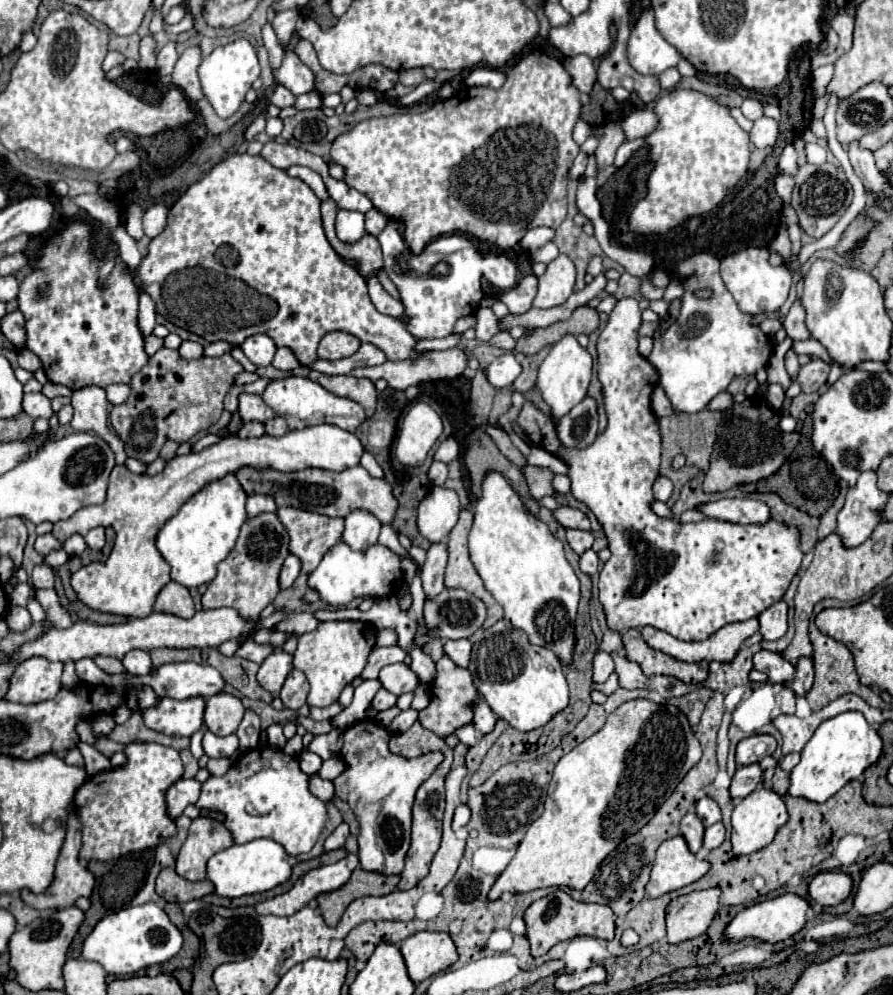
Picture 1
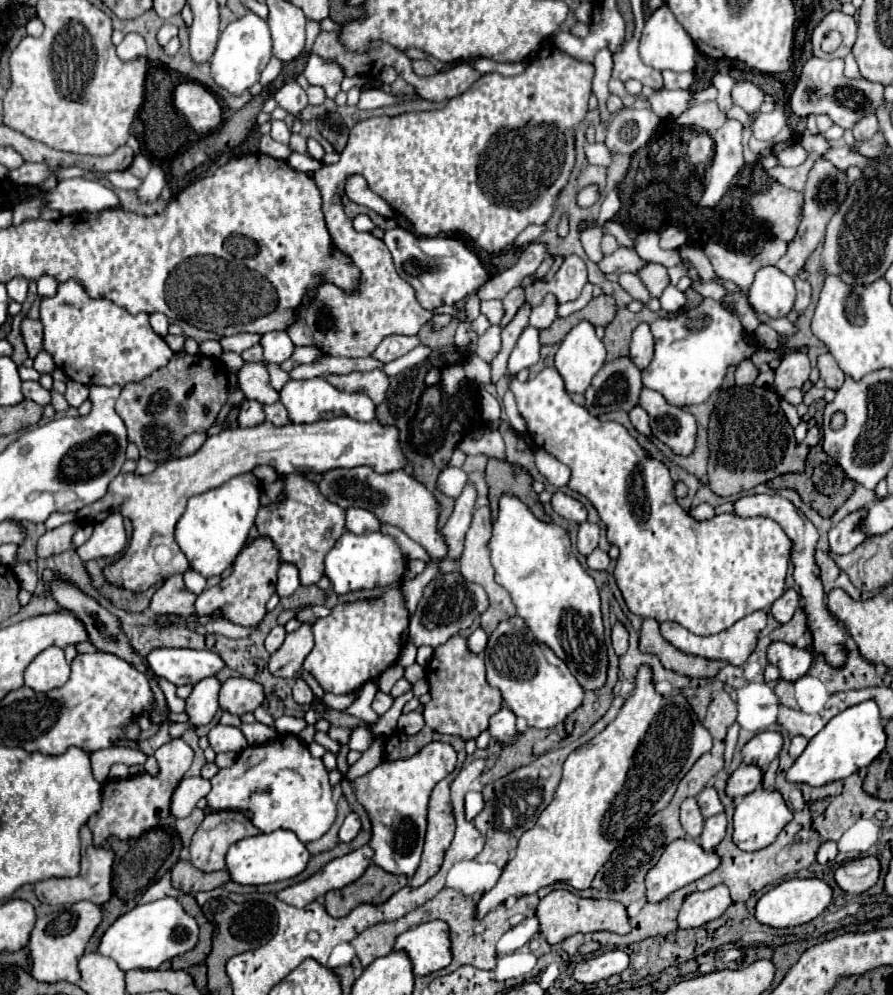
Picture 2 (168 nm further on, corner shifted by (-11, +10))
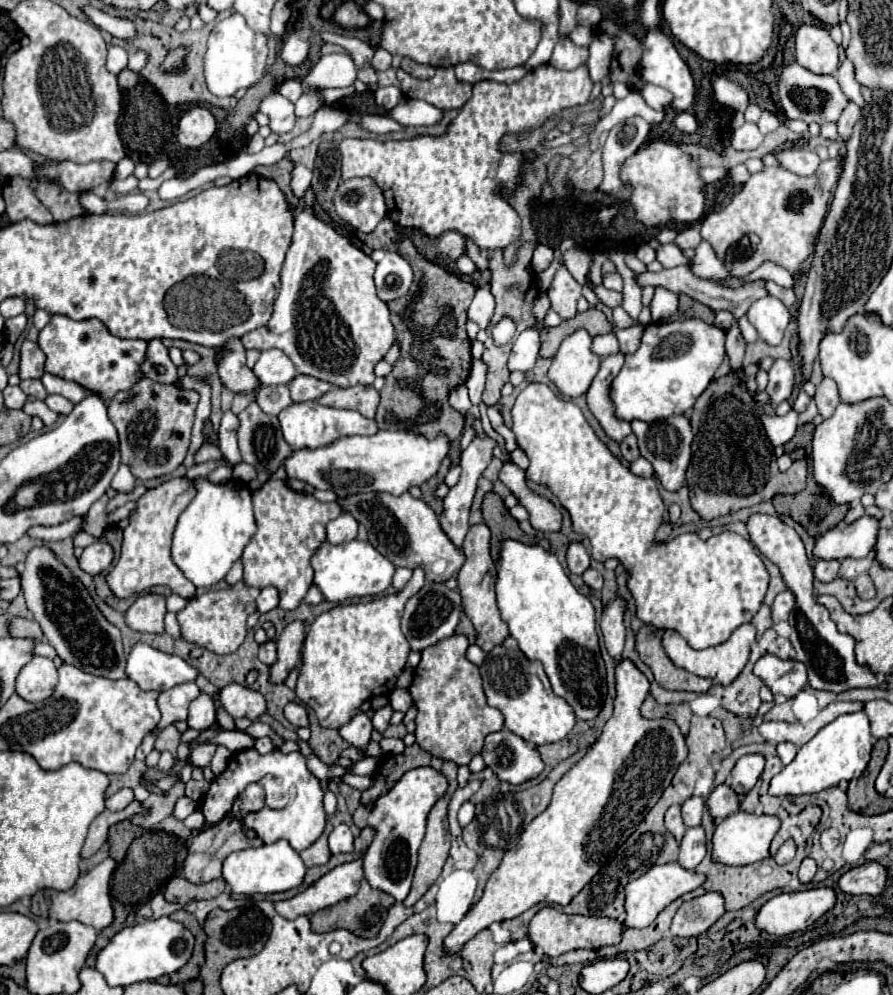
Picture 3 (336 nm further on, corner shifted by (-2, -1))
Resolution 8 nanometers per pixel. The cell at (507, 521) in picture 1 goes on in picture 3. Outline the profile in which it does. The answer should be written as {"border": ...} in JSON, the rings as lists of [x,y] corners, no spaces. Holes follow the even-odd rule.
{"border":[[[505,538],[495,564],[497,604],[511,636],[519,642],[519,648],[529,660],[543,664],[553,692],[573,706],[577,718],[595,718],[607,696],[607,684],[591,600],[577,592],[555,552],[547,552],[537,544]]]}

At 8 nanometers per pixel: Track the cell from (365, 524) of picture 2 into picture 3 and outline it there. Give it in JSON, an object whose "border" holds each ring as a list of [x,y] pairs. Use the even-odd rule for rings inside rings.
{"border":[[[343,512],[339,518],[335,518],[327,524],[327,540],[331,544],[341,544],[341,542],[355,540],[357,538],[357,528],[359,528],[357,520],[351,514]]]}

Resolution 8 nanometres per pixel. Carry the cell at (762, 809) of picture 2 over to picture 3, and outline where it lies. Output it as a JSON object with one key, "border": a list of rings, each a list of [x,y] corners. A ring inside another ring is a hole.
{"border":[[[735,812],[729,818],[721,820],[713,834],[713,860],[727,864],[727,866],[745,866],[753,862],[761,862],[769,858],[769,844],[777,834],[781,822],[777,816],[767,814],[749,814],[749,812]]]}

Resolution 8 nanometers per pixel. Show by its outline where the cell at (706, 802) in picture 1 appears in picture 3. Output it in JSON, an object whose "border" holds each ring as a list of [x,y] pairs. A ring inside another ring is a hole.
{"border":[[[691,796],[683,806],[683,822],[687,828],[691,826],[701,826],[701,818],[705,812],[705,800],[701,796]]]}

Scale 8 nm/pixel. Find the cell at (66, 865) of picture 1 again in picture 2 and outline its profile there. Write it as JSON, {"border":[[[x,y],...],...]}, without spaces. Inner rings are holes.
{"border":[[[84,825],[80,829],[81,839],[81,861],[80,875],[72,877],[72,879],[46,879],[46,881],[38,881],[34,885],[34,893],[42,903],[48,905],[74,905],[78,901],[90,901],[94,905],[104,905],[110,897],[112,897],[112,865],[114,863],[114,853],[105,849],[97,849],[92,845],[92,833],[88,829],[88,825]]]}

